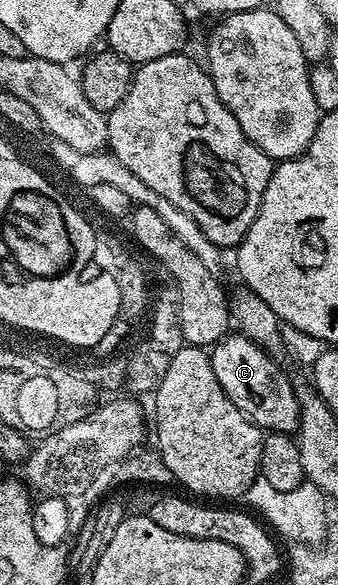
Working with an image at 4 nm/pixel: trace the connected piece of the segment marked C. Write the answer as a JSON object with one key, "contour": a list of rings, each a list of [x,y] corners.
{"contour":[[[241,335],[223,337],[210,353],[212,371],[216,371],[220,387],[224,387],[228,399],[240,407],[242,414],[263,431],[294,435],[298,431],[298,400],[291,378],[286,378],[285,371],[274,361],[277,360],[252,343],[252,339]]]}

